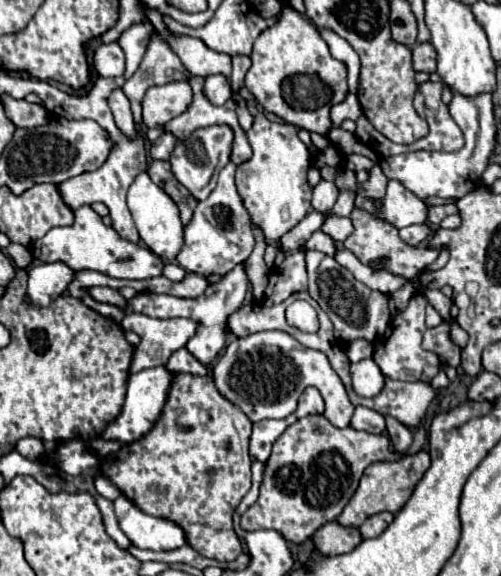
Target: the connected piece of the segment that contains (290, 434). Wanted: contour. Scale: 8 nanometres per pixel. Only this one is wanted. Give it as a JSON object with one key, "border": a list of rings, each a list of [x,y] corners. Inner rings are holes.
{"border":[[[306,416],[296,420],[276,440],[272,456],[266,462],[260,498],[242,514],[244,530],[278,530],[286,540],[300,544],[314,532],[342,514],[358,488],[366,466],[378,460],[398,460],[384,434],[360,432],[354,428],[336,428],[324,416]]]}

